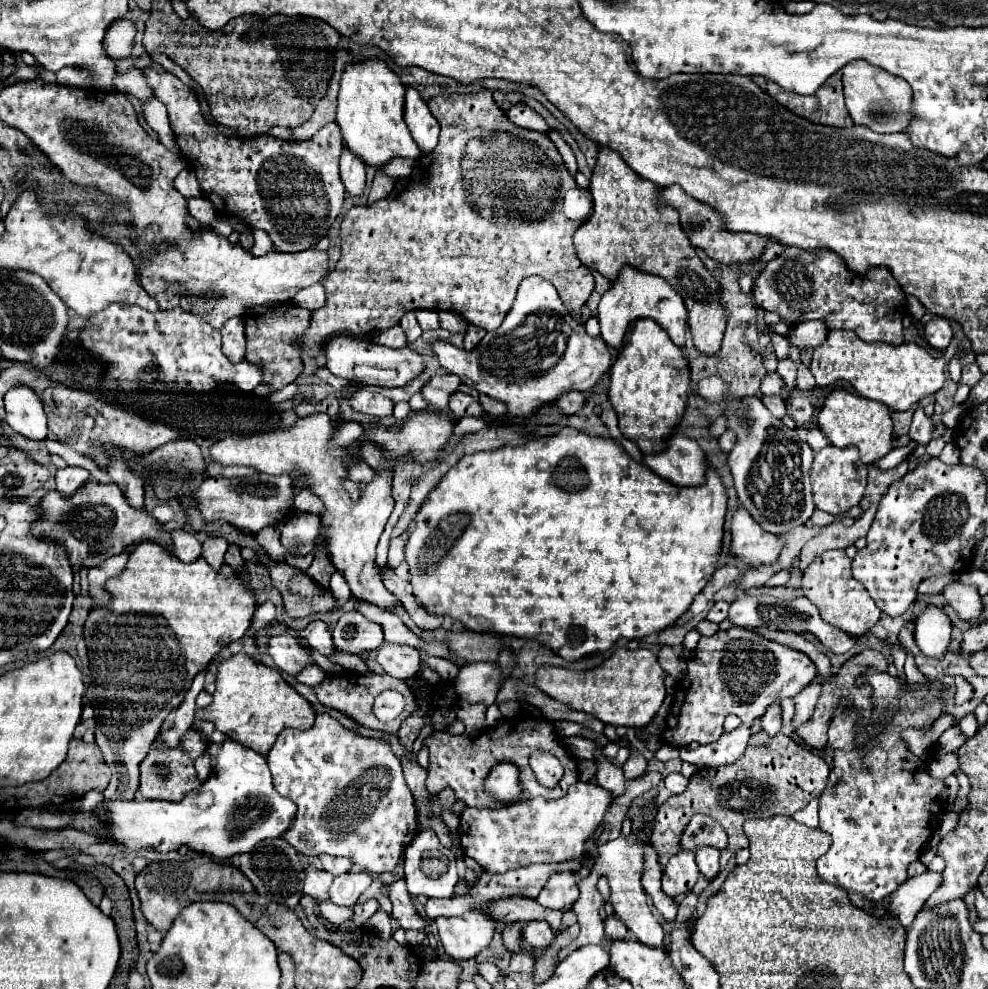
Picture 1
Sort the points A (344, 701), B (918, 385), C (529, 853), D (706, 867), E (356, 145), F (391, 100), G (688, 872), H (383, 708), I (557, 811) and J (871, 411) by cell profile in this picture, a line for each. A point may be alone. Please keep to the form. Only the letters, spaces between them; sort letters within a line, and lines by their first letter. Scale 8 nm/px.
A
B
C I
D
E F
G
H
J

